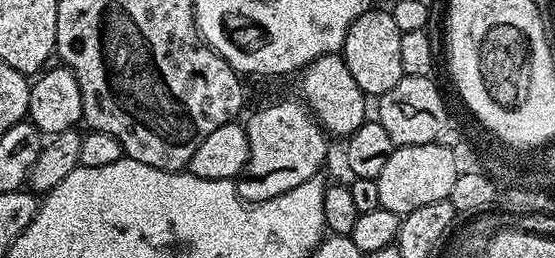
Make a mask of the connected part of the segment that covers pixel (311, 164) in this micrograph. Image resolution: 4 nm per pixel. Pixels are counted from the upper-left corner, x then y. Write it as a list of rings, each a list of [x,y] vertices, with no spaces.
[[[301,100],[274,101],[263,109],[258,109],[250,118],[244,121],[248,135],[248,163],[237,178],[238,193],[242,200],[259,205],[261,201],[276,199],[276,195],[284,195],[284,191],[292,191],[292,187],[305,185],[308,179],[319,176],[322,164],[326,161],[327,134],[320,128],[317,120],[308,112],[307,106]]]

